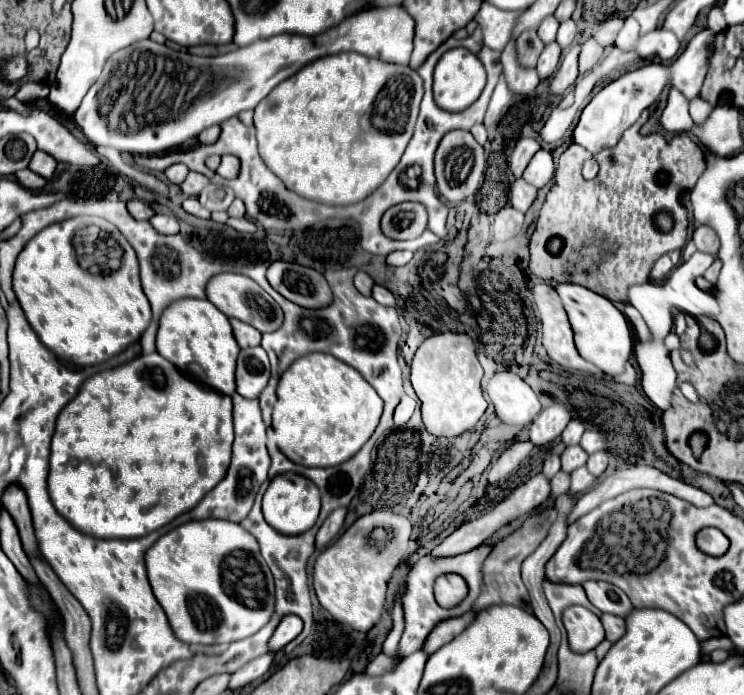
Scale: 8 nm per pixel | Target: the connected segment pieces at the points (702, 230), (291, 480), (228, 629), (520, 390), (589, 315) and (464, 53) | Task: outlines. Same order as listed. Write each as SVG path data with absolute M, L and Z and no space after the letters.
M696 227L694 235L692 235L692 241L696 243L698 251L704 251L704 253L710 253L716 257L718 249L720 249L720 239L718 235L710 229L710 227Z
M282 473L282 475L276 475L266 493L264 493L264 499L262 499L262 513L264 513L264 519L268 525L272 525L276 531L280 533L288 533L288 535L298 535L298 533L304 533L308 531L316 519L318 519L320 513L320 492L318 487L302 477L302 475L296 475L296 473Z
M204 519L176 527L148 549L146 571L154 597L162 605L174 635L184 643L214 645L240 641L254 635L274 613L274 577L260 555L256 537L234 521Z
M510 371L496 373L488 383L488 395L502 423L528 427L540 413L538 395L518 375Z
M560 283L556 287L556 291L562 299L568 321L572 325L576 349L580 351L580 355L586 361L594 363L600 371L604 371L612 377L624 373L624 367L630 363L630 357L634 351L634 337L632 337L626 317L606 297L602 297L582 285Z
M464 47L446 51L434 69L434 101L444 111L464 111L482 93L486 85L486 71L480 59Z

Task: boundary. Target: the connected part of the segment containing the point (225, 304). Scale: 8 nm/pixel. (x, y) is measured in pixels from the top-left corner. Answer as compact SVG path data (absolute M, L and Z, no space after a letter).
M240 273L214 275L206 285L206 297L226 317L240 319L240 321L256 327L260 333L276 331L282 325L282 309L278 307L278 303L256 281L252 281L246 275L240 275Z

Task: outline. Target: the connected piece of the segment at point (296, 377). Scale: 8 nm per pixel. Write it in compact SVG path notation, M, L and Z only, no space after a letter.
M308 353L280 377L272 429L290 461L304 467L332 467L348 461L370 439L380 415L382 399L356 369L328 353Z

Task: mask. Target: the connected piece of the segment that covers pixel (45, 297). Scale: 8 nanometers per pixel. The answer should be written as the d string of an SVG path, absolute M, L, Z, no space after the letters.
M72 217L46 227L30 239L16 259L12 289L40 341L58 359L82 367L108 361L132 343L140 341L152 319L150 303L140 285L134 249L112 223L98 217Z

